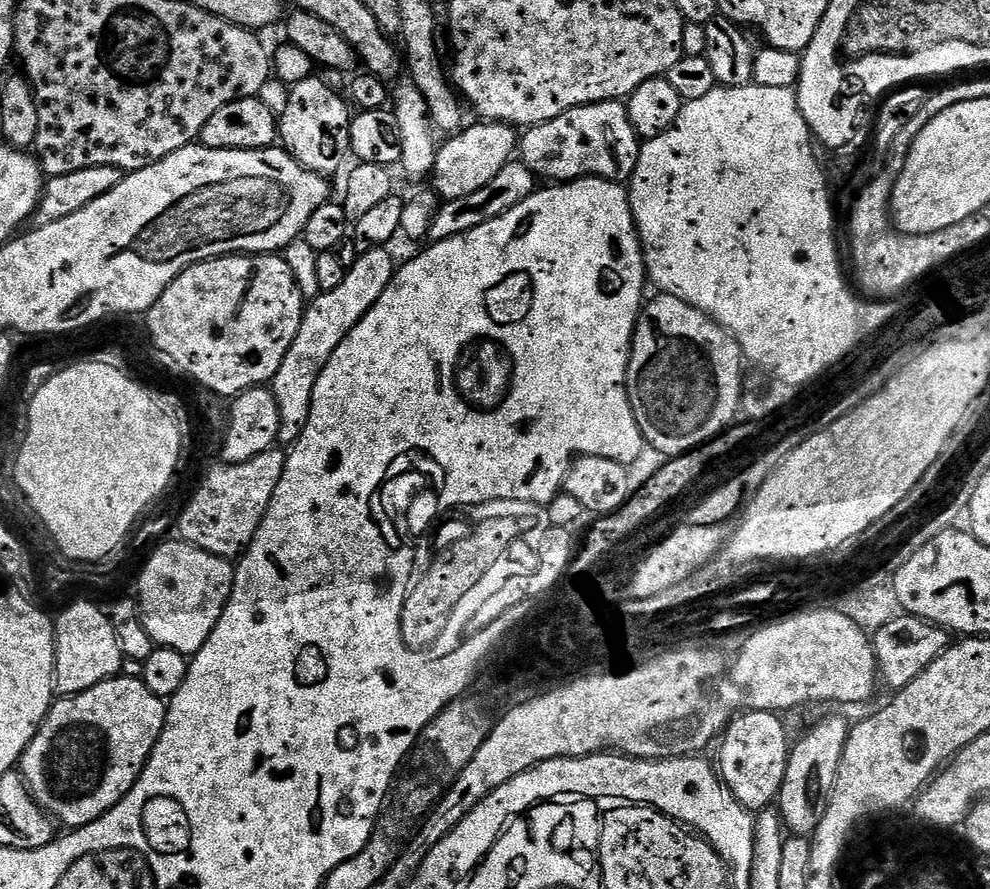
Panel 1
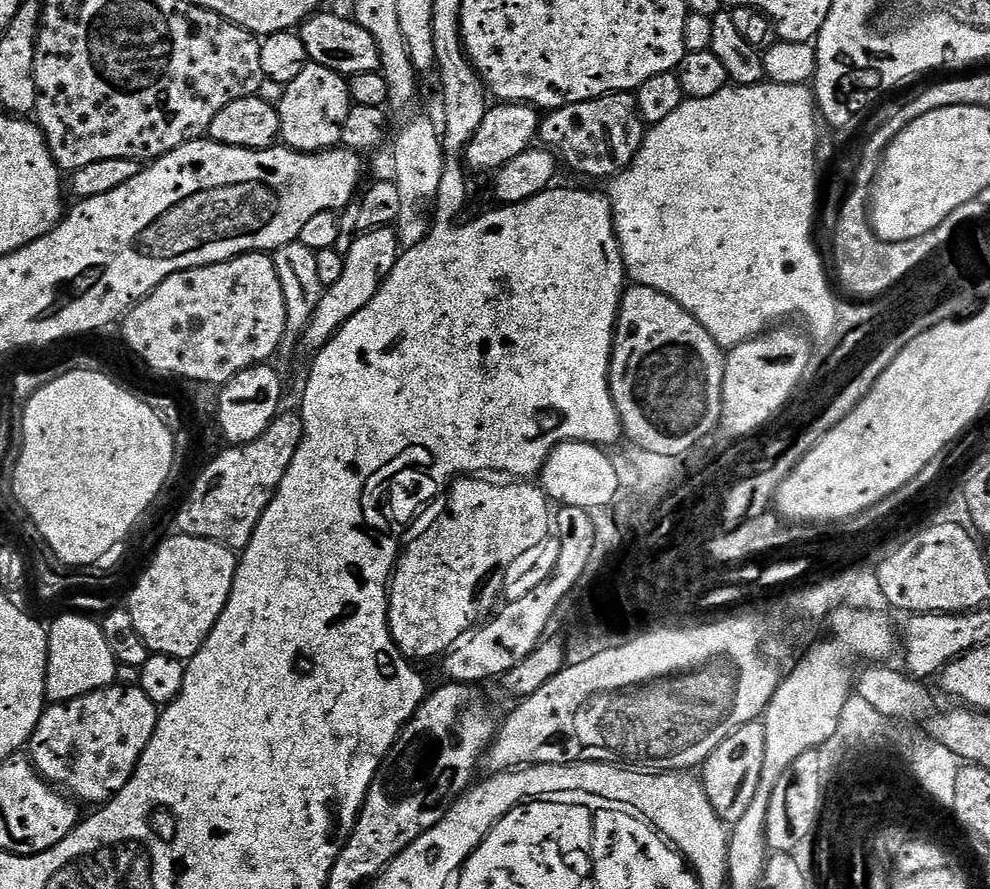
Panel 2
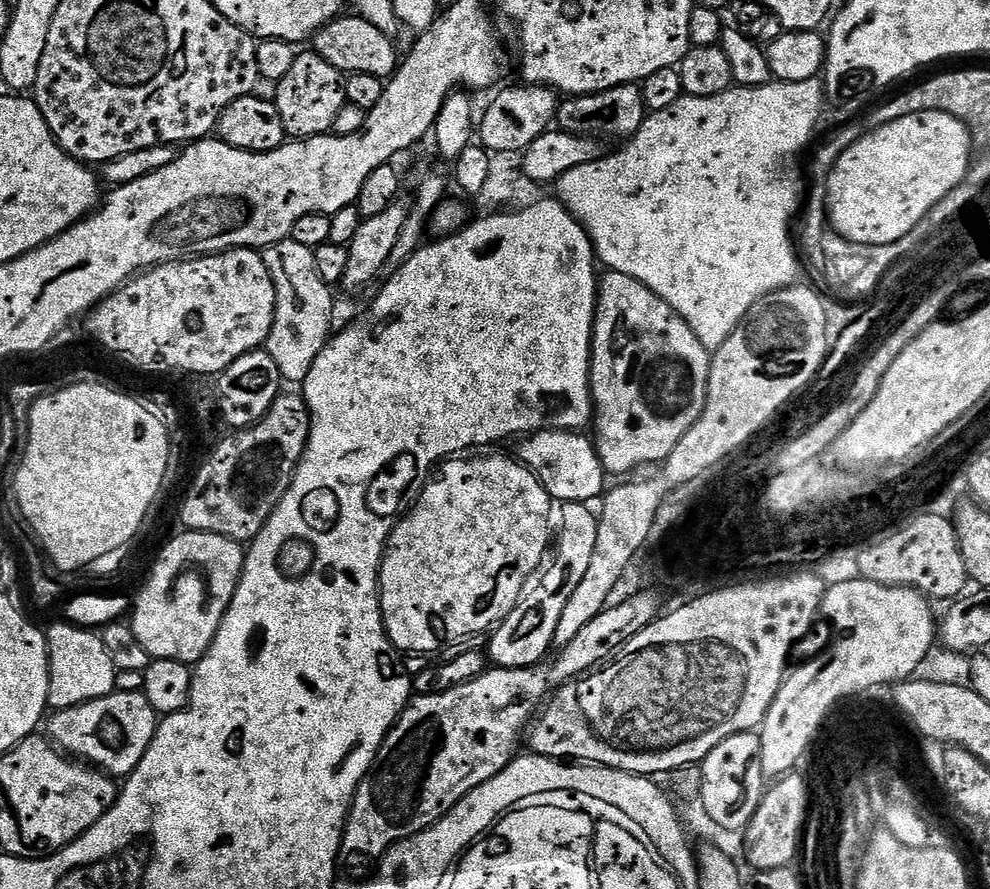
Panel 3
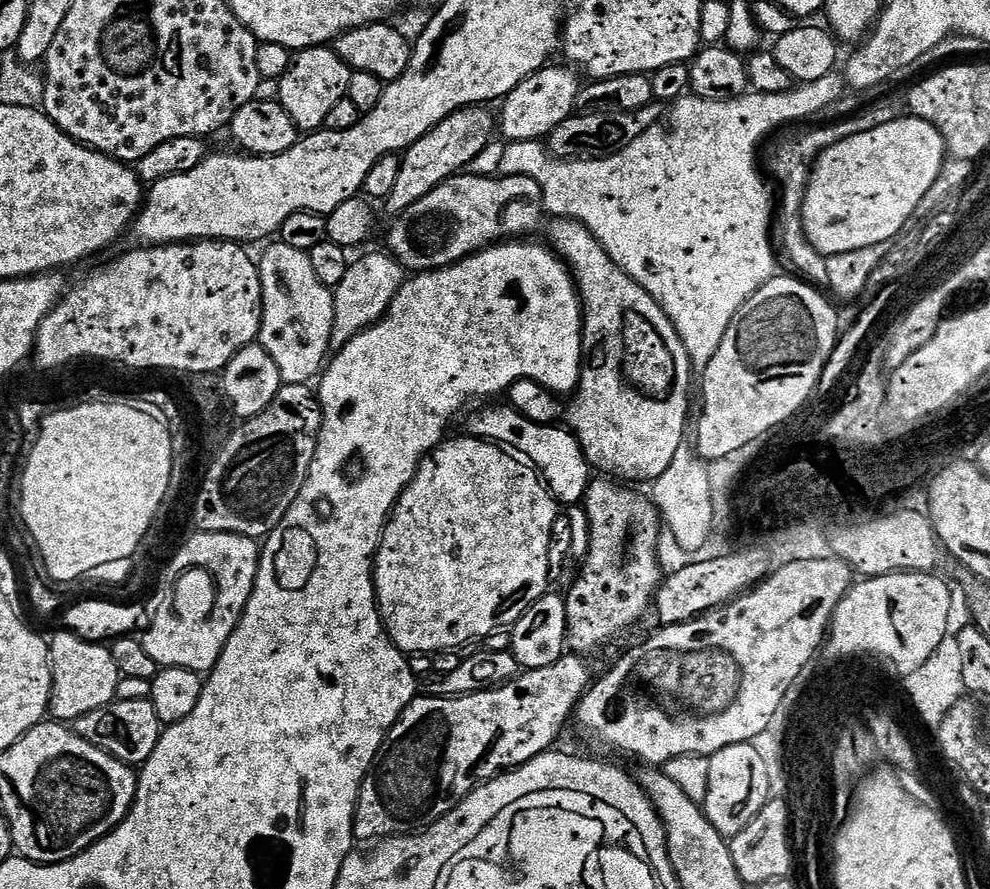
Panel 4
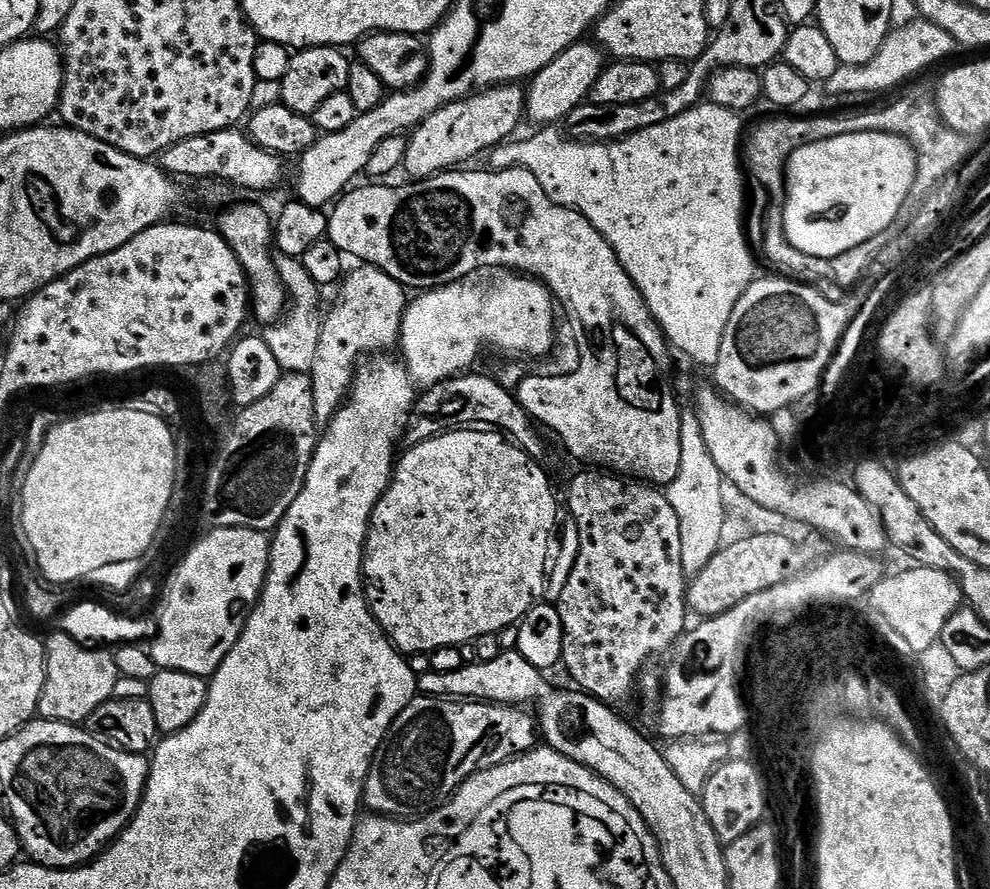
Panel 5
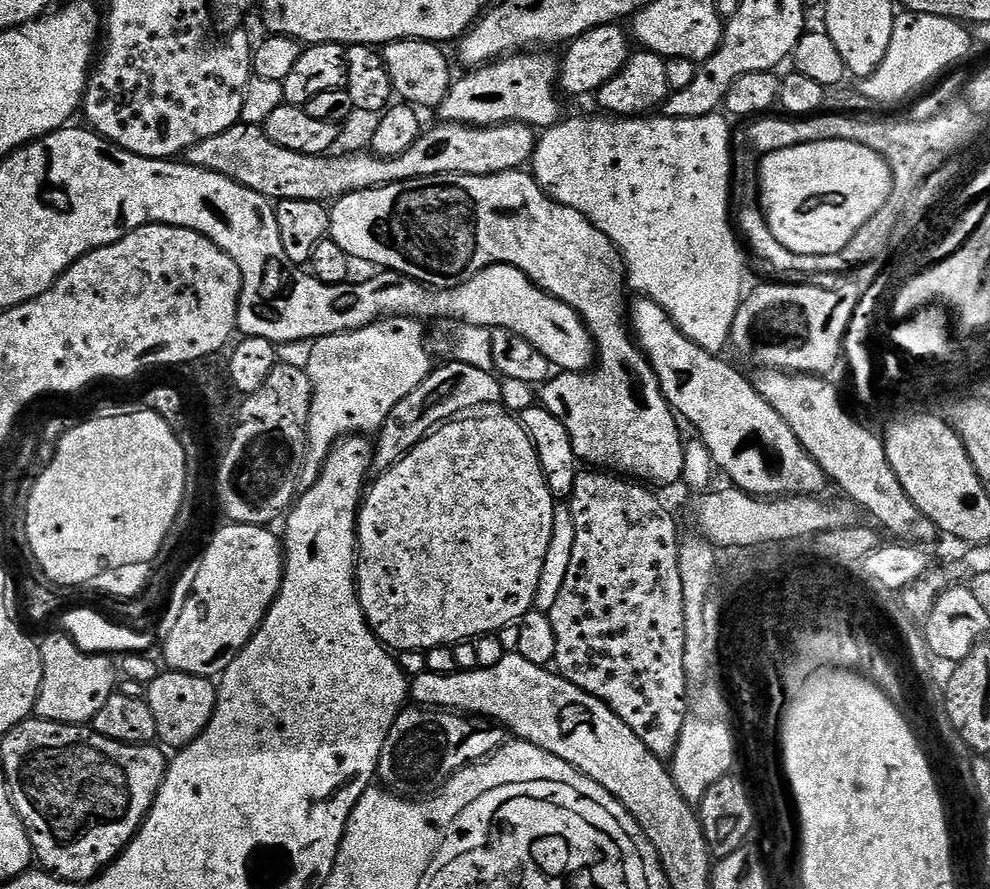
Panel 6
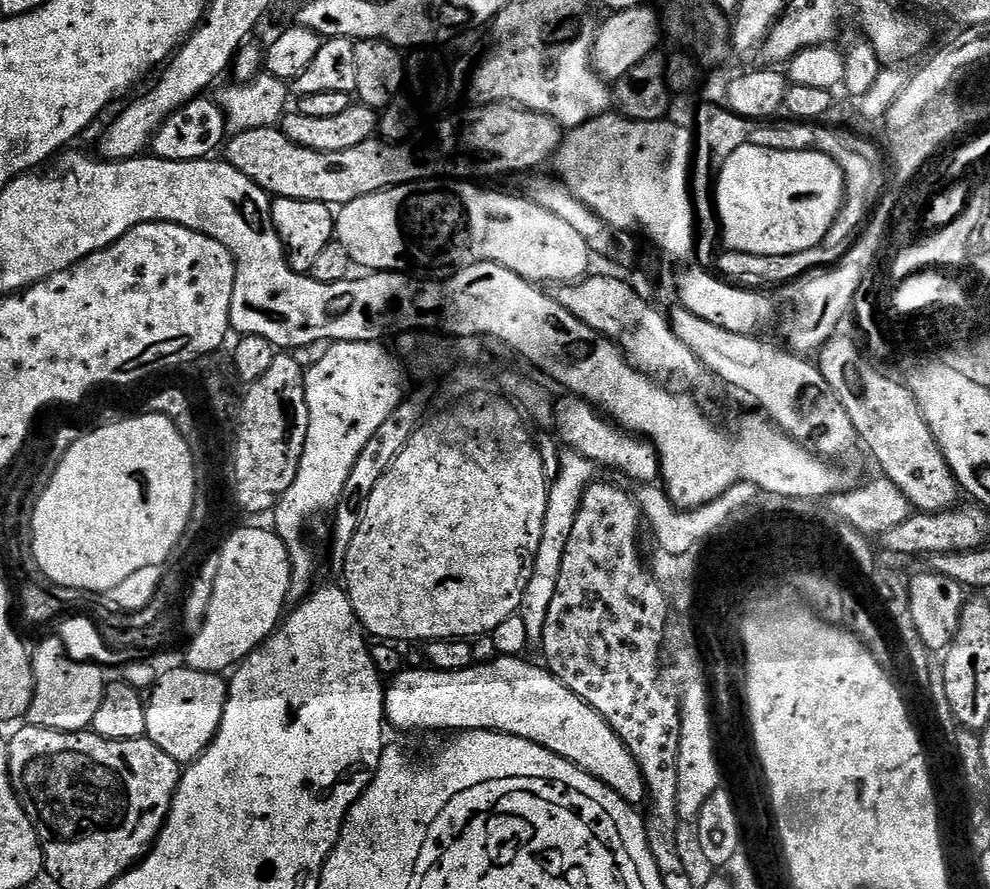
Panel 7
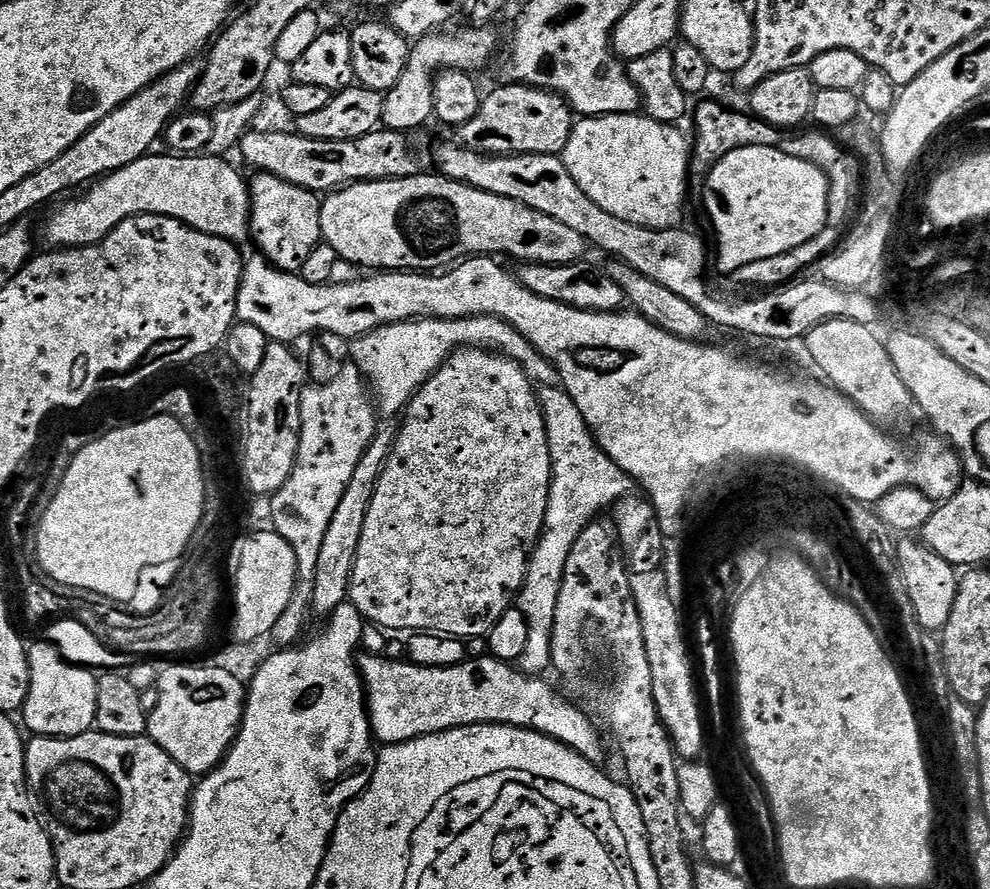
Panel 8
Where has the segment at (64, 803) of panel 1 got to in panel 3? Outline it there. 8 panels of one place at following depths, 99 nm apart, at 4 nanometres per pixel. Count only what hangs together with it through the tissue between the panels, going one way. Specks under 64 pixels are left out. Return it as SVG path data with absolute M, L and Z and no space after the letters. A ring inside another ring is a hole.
M117 690L73 708L62 708L51 713L47 721L51 743L69 757L87 762L113 778L127 778L142 762L150 742L156 736L158 714L144 697L143 691Z

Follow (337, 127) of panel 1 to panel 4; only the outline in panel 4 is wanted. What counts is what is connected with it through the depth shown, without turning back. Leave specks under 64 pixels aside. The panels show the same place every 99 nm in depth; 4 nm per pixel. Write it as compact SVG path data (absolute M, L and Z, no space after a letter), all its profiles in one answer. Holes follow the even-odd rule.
M331 47L303 48L291 57L291 64L280 82L279 103L290 114L301 133L311 134L323 129L330 118L330 110L345 100L353 69Z

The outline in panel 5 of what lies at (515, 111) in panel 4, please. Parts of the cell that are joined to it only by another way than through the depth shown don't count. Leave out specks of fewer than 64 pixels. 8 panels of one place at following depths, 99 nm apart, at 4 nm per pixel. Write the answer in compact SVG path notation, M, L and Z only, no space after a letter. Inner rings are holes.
M595 43L571 44L565 52L558 54L558 58L554 58L554 62L550 62L550 66L531 77L526 88L527 119L532 119L536 126L559 125L578 105L591 97L594 82L598 82L605 67L605 53Z

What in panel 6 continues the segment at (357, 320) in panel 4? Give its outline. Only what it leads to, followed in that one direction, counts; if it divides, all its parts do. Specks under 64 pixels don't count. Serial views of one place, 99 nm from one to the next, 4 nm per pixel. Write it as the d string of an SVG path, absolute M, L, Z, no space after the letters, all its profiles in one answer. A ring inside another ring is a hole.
M385 316L370 326L311 341L313 349L306 369L312 383L312 401L308 411L308 455L300 472L300 484L304 488L314 486L326 458L341 440L357 434L375 433L382 422L386 422L386 414L390 414L390 410L394 410L394 406L402 402L406 394L418 390L418 386L426 382L432 373L434 361L428 353L428 336L420 324L423 323L415 316Z

